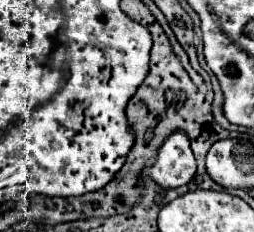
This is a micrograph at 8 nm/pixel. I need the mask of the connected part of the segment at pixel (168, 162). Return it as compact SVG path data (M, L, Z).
M177 131L165 139L155 163L145 169L145 175L149 175L157 185L173 189L187 185L193 179L195 169L197 165L189 147L189 139L185 133Z

